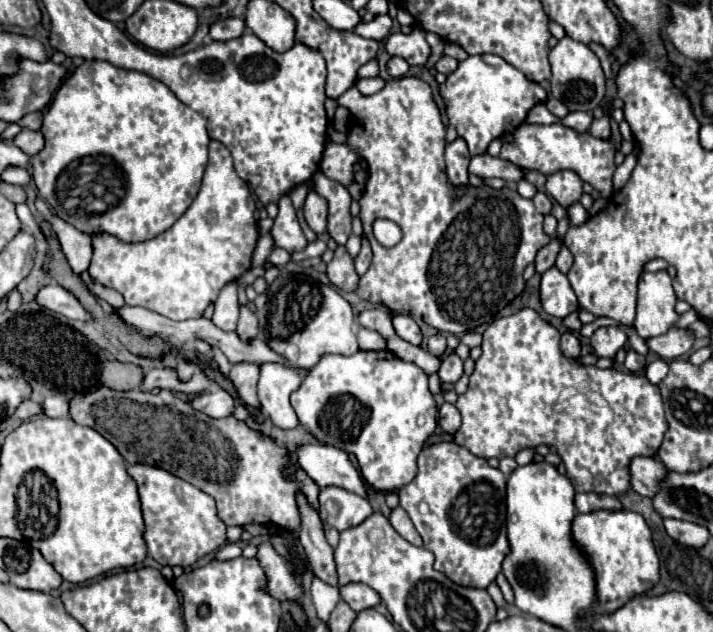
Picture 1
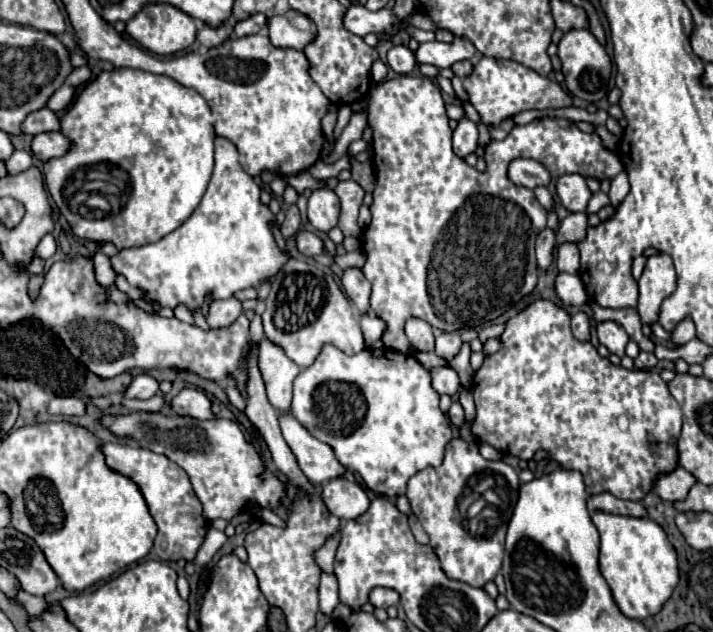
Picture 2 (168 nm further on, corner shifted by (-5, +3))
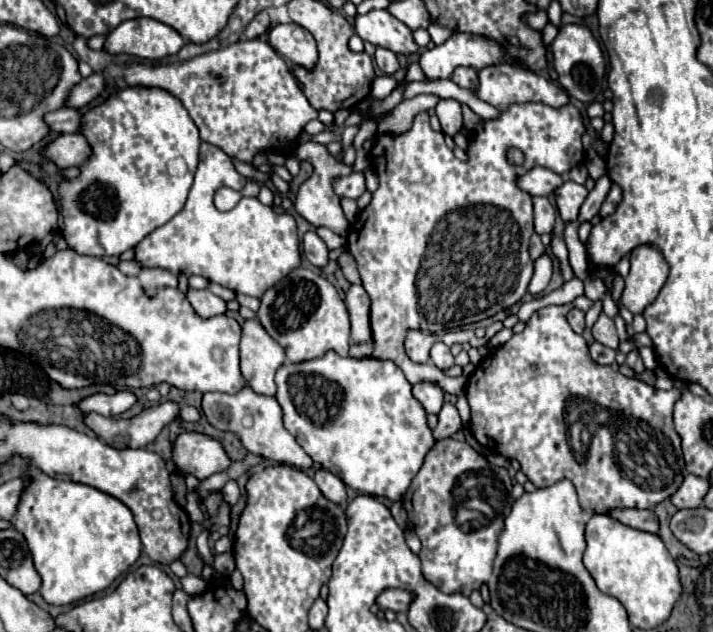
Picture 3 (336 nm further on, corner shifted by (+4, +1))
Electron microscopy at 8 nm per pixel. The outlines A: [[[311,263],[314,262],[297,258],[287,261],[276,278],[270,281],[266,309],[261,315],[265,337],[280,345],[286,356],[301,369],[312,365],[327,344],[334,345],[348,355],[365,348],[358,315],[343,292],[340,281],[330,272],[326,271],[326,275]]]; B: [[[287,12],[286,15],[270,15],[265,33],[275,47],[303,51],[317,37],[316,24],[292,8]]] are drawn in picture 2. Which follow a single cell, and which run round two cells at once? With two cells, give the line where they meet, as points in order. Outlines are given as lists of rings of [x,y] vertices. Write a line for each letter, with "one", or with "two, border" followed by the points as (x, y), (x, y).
A: one
B: one

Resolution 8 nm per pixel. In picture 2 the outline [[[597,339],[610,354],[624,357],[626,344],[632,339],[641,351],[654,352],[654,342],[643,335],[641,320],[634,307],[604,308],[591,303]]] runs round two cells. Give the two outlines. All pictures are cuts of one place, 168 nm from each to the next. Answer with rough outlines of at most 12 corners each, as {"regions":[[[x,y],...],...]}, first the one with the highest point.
{"regions":[[[591,303],[594,324],[613,320],[641,351],[654,352],[634,307],[604,308]],[[613,320],[597,323],[599,343],[610,354],[624,357],[631,338]]]}

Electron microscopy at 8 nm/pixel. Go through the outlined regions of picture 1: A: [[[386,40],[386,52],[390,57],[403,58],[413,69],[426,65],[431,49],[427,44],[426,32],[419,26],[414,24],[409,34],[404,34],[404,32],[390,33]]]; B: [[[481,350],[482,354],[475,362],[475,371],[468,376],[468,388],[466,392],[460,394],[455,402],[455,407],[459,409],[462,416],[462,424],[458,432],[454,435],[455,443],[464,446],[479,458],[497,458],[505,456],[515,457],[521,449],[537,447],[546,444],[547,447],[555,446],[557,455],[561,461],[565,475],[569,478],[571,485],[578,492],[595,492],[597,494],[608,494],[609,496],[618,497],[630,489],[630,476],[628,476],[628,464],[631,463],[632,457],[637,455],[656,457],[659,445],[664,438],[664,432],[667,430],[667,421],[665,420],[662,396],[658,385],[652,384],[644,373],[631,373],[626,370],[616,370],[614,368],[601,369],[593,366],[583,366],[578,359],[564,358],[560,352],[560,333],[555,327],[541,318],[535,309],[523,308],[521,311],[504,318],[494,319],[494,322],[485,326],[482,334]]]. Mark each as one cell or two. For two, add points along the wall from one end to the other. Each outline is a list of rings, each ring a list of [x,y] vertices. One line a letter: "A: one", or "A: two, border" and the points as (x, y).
A: one
B: one

